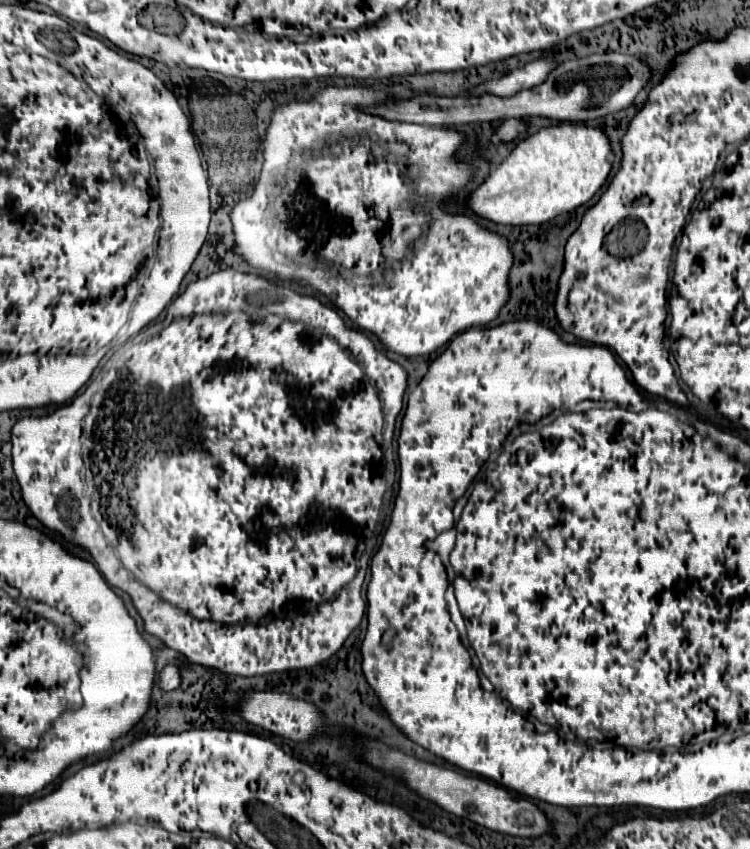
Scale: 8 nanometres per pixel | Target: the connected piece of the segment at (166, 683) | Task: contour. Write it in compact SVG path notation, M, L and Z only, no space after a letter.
M167 664L167 666L161 670L159 684L161 684L163 690L179 688L179 684L181 684L181 668L179 668L177 664Z

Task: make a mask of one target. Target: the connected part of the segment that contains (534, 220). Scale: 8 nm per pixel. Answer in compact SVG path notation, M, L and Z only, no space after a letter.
M583 124L541 128L517 142L497 170L471 194L469 206L475 214L497 224L545 224L593 198L611 170L609 154L609 140L599 128Z

